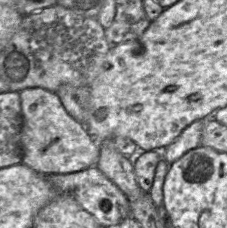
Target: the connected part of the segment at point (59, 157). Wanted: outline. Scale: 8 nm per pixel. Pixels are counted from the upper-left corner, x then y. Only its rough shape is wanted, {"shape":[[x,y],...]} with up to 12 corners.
{"shape":[[55,92],[19,93],[21,164],[42,175],[96,167],[98,144]]}

